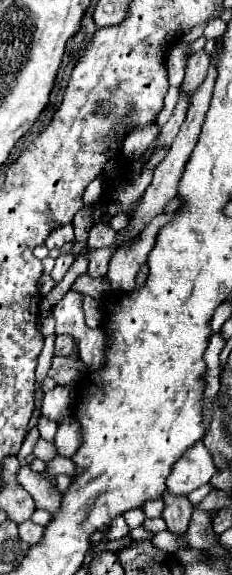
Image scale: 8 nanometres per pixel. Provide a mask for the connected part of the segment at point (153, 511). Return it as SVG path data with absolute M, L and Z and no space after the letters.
M153 499L153 501L147 501L143 505L143 511L147 517L161 517L163 513L163 501L161 499Z

